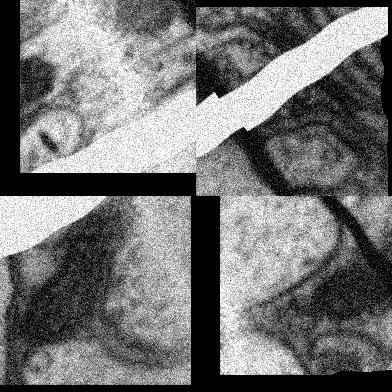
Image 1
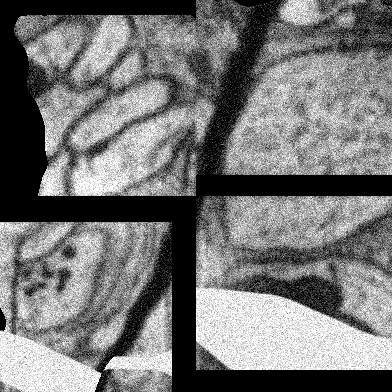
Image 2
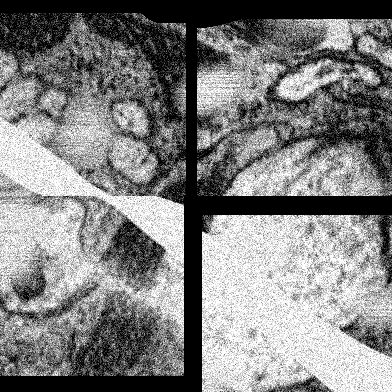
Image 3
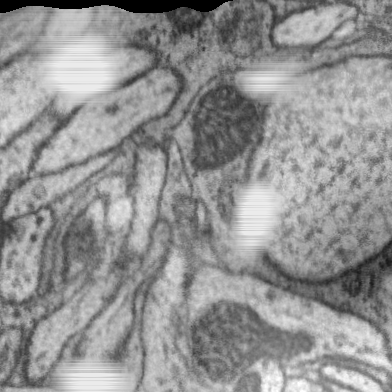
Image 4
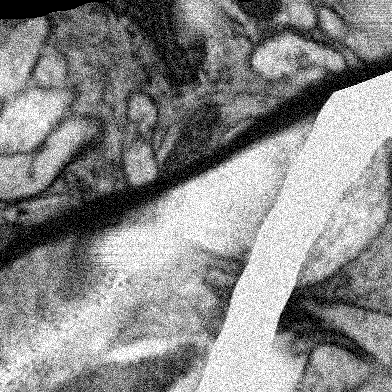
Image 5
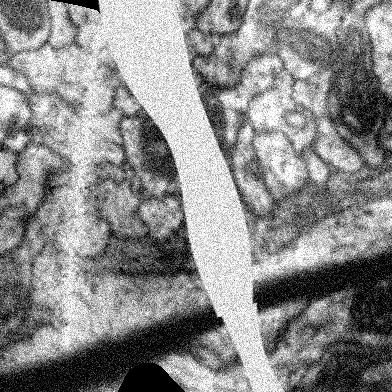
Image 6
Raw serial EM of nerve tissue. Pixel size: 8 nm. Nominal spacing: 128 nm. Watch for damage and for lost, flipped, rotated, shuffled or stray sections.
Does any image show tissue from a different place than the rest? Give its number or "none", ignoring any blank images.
6

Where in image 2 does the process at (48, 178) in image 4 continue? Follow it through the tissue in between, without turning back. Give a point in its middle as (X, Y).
(44, 242)

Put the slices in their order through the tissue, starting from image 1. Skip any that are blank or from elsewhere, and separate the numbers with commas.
1, 3, 5, 2, 4

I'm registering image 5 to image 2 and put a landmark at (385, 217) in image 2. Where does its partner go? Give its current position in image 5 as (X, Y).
(368, 246)

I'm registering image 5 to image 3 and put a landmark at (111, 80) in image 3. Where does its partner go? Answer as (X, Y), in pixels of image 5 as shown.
(94, 59)

